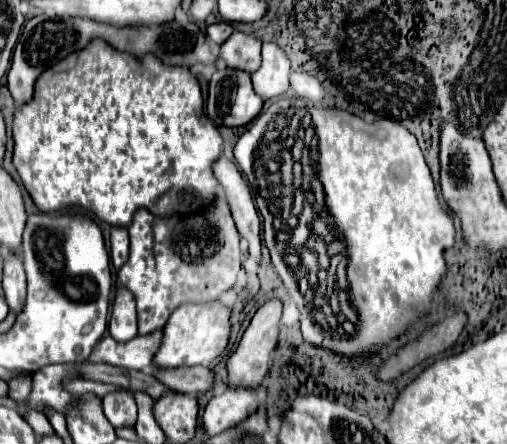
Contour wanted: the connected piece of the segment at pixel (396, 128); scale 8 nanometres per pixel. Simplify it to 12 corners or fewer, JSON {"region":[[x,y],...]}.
{"region":[[312,106],[354,328],[374,352],[432,306],[454,246],[402,124]]}

